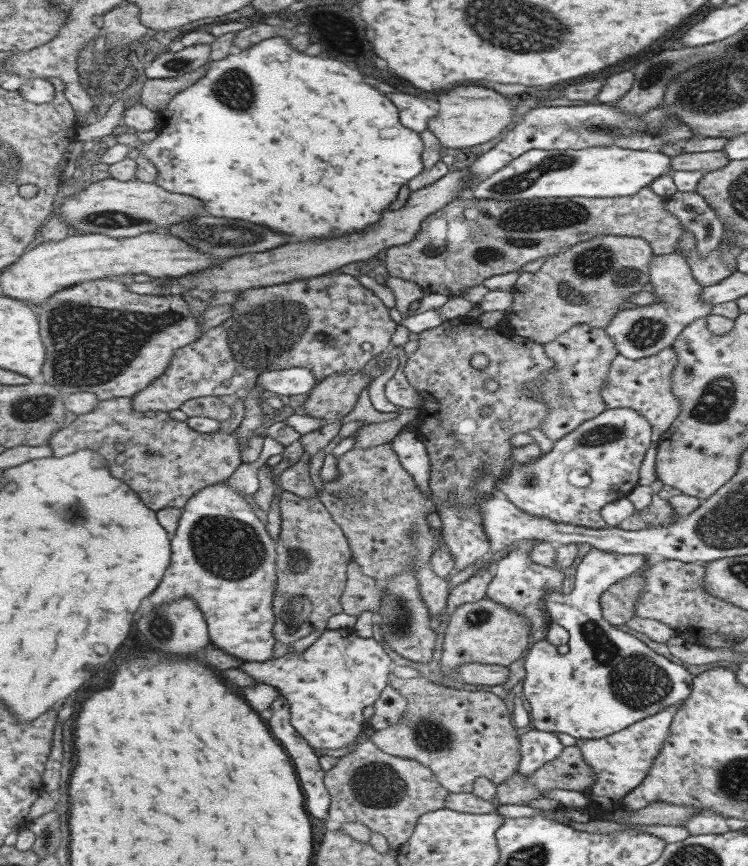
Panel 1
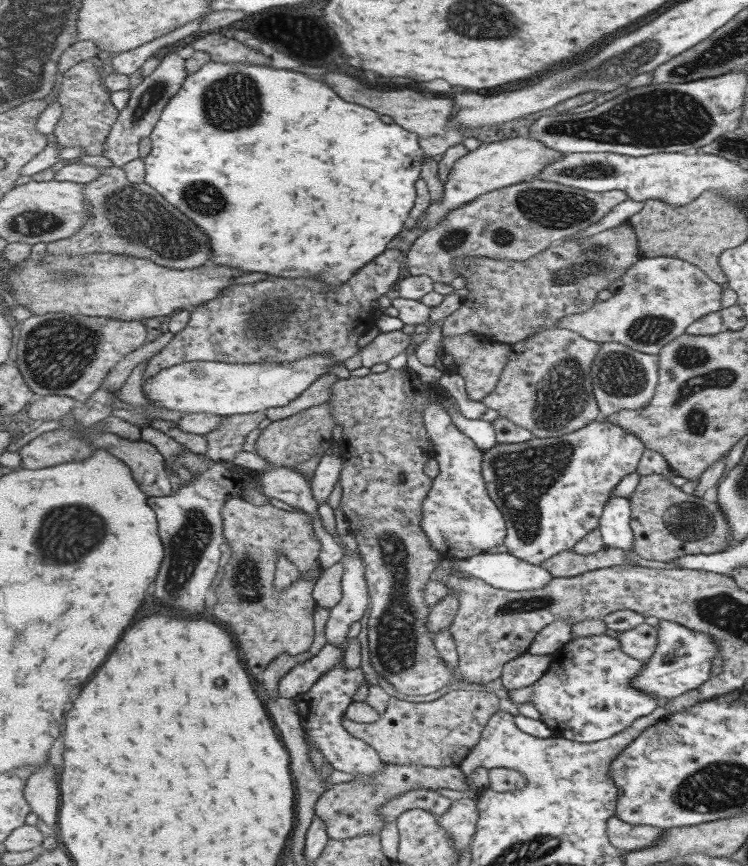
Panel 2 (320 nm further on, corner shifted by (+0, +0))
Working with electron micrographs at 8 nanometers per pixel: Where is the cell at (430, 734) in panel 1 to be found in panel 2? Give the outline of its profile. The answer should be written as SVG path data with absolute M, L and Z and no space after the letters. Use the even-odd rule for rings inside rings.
M457 689L429 702L408 702L391 697L385 714L377 722L359 724L345 716L343 723L351 735L377 750L386 764L447 768L460 767L468 759L488 722L499 711L499 698L490 690Z

